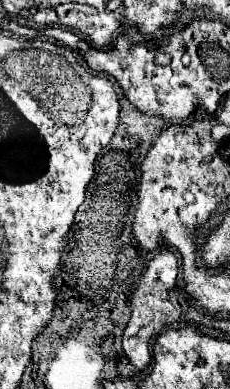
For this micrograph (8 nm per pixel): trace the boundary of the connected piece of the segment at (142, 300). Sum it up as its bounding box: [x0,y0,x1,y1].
[123,249,179,371]

